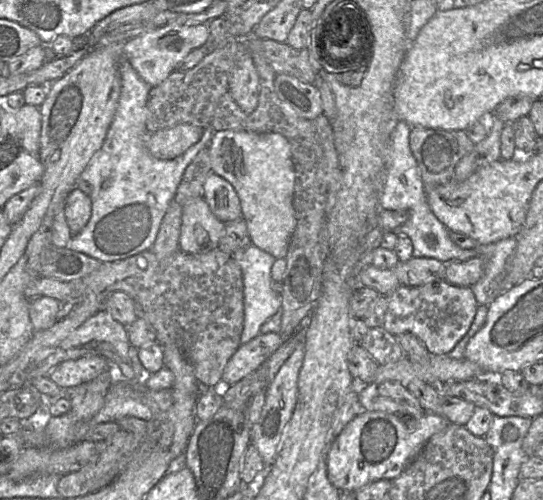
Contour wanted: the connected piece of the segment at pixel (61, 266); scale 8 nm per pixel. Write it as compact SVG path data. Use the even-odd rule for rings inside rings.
M49 230L33 235L28 243L27 257L30 271L63 282L80 280L101 266L101 261L84 253L53 245Z

